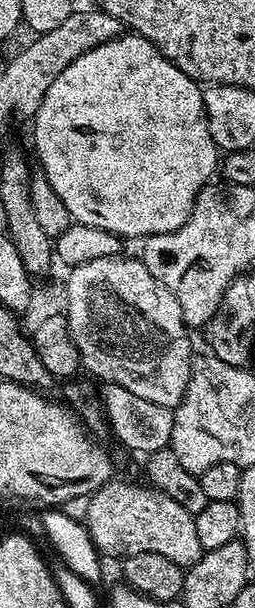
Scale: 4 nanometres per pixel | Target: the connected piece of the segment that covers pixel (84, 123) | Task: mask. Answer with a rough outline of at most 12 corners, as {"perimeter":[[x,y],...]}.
{"perimeter":[[114,38],[49,84],[41,172],[142,240],[214,179],[200,83]]}

